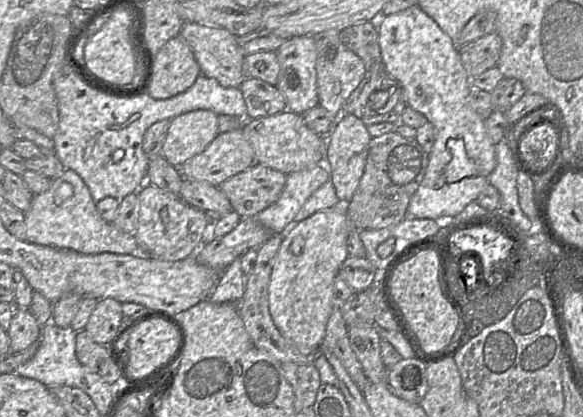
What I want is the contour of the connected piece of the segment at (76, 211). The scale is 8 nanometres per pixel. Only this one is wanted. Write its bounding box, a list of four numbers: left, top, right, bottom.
[24,169,153,259]

